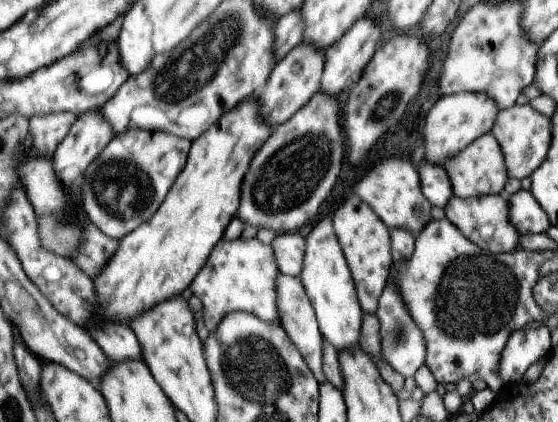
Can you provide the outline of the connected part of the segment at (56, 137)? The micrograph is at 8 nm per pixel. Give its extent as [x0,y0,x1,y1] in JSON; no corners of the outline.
[28,112,75,158]

